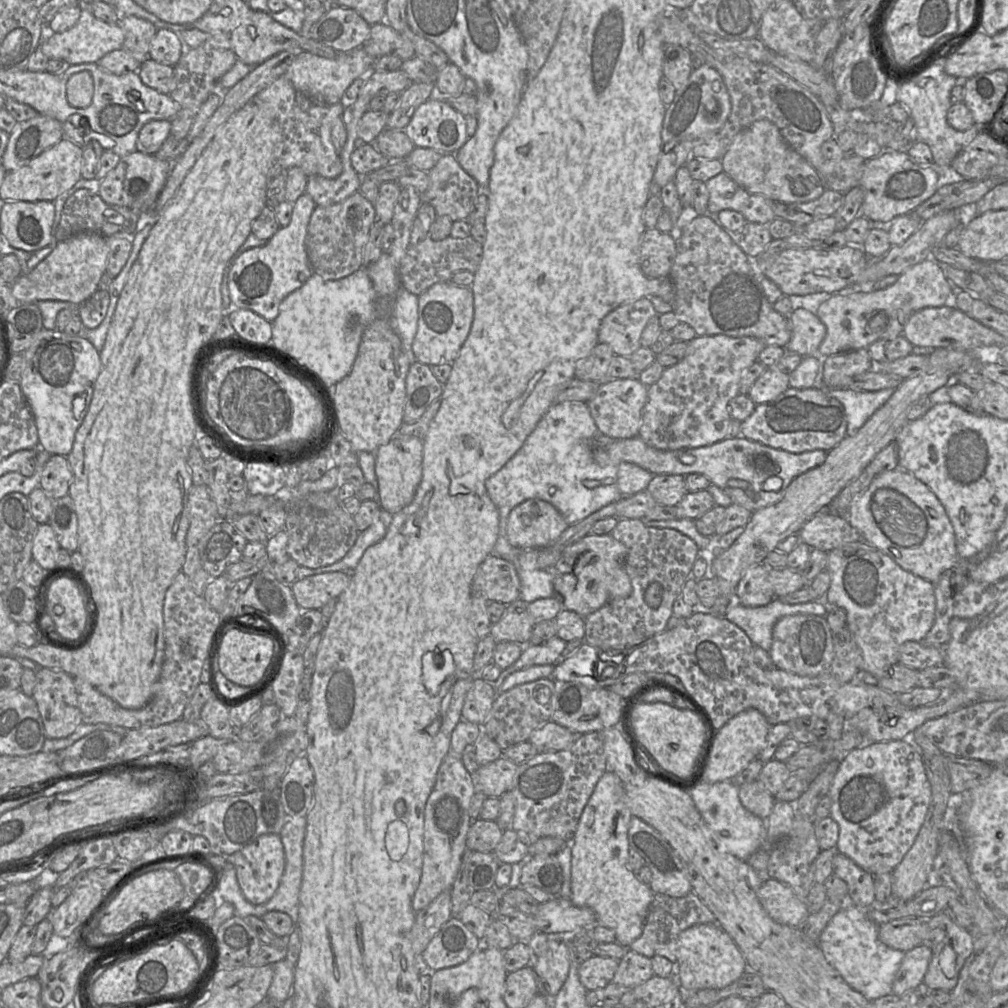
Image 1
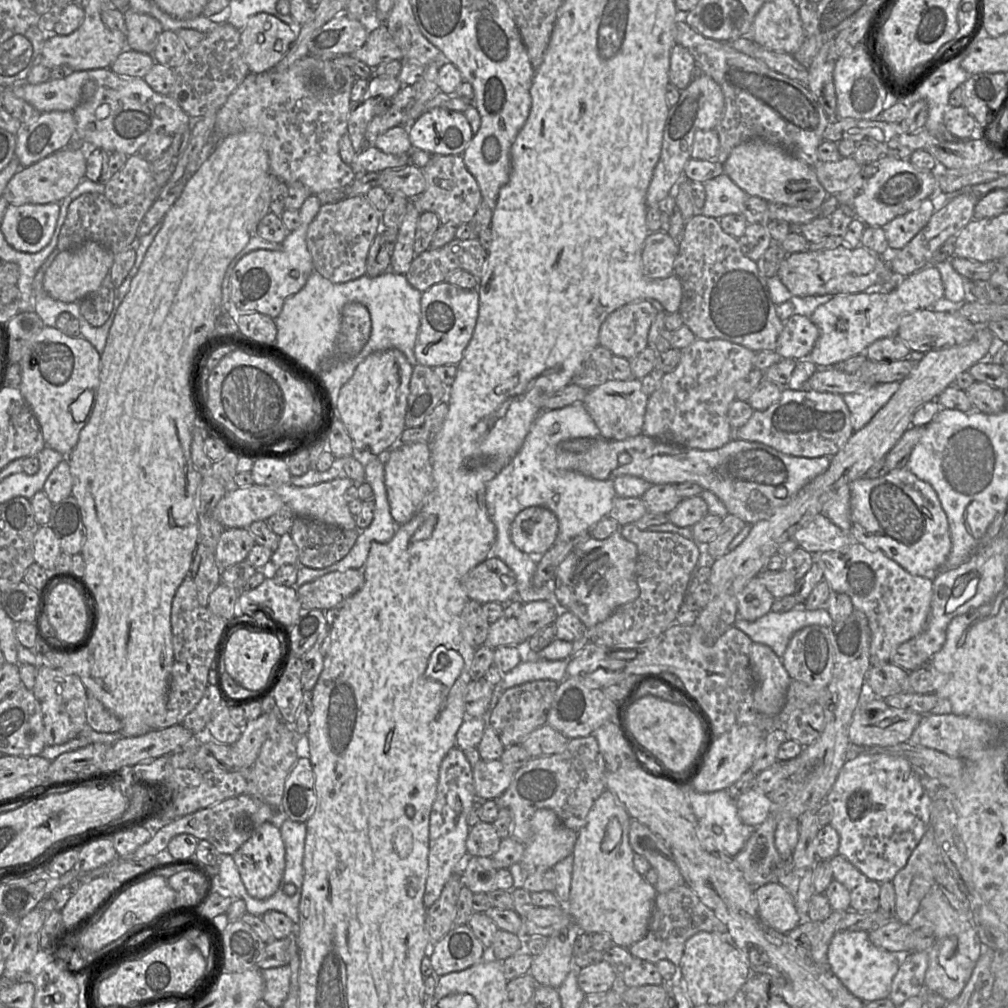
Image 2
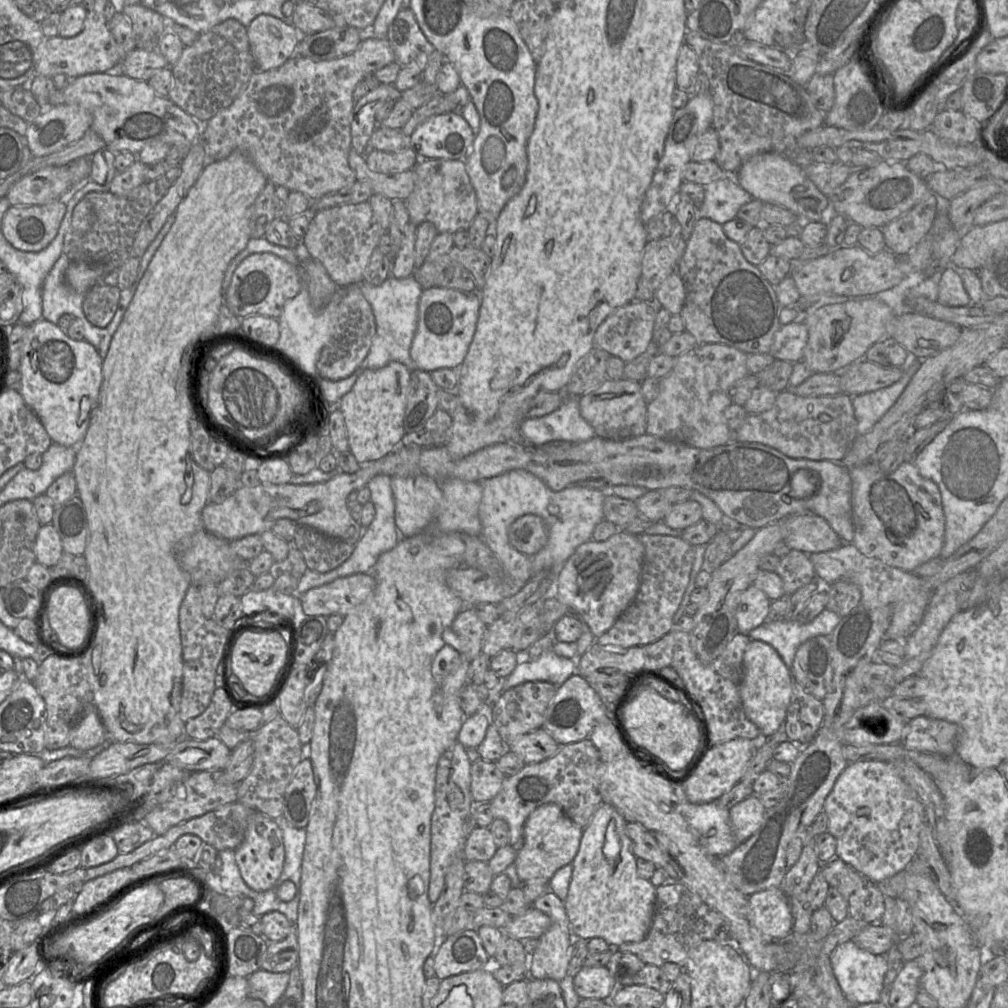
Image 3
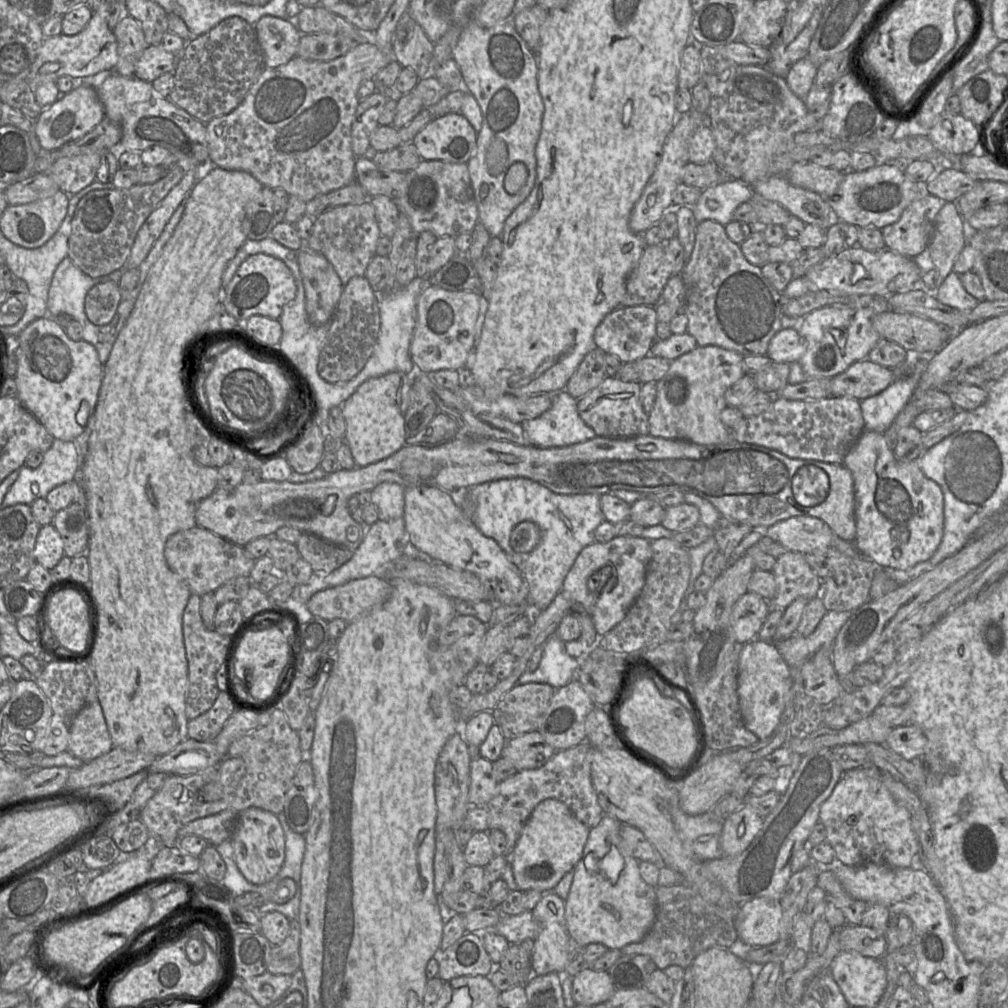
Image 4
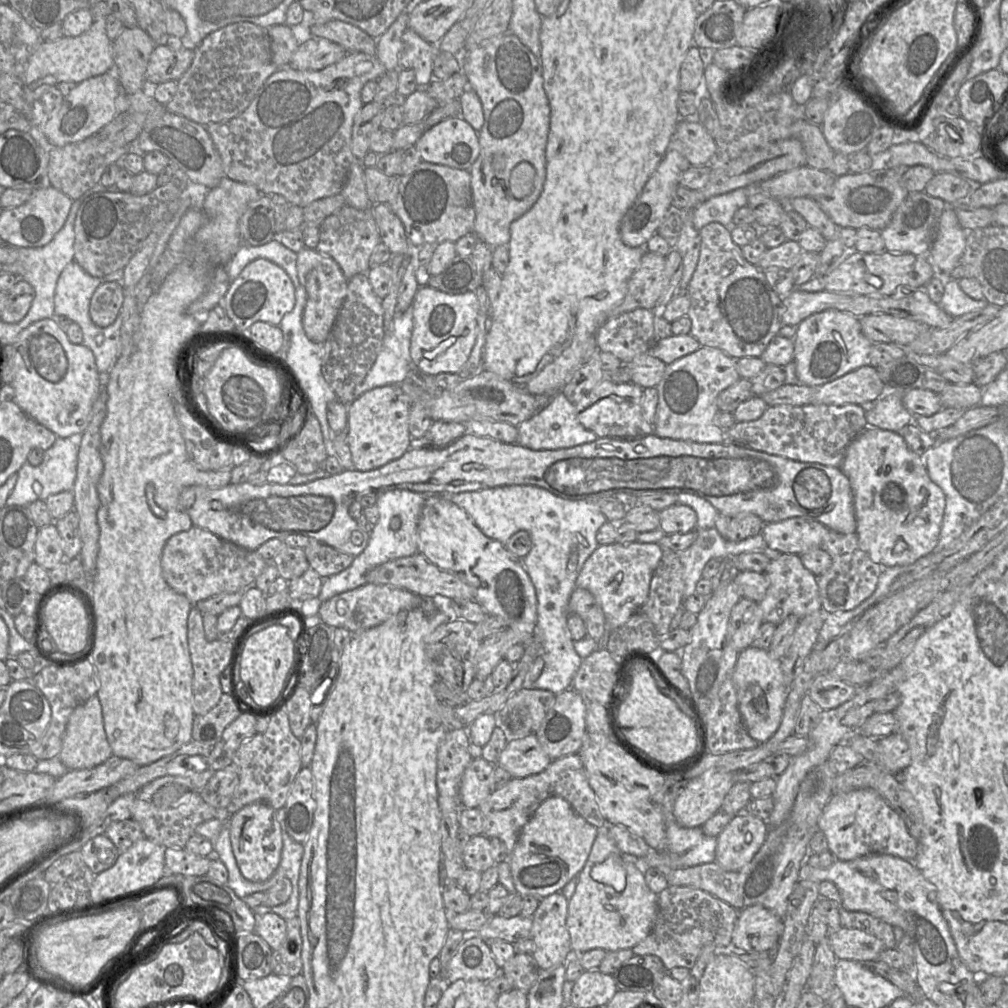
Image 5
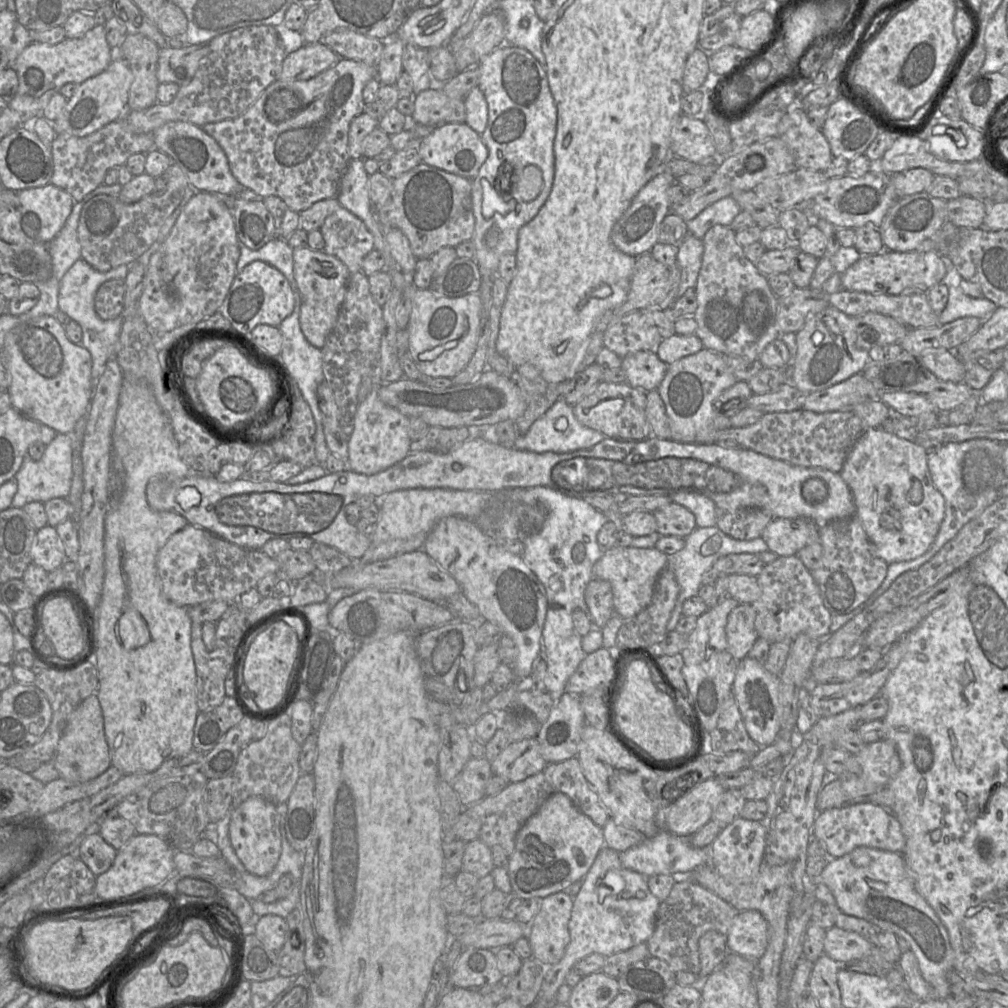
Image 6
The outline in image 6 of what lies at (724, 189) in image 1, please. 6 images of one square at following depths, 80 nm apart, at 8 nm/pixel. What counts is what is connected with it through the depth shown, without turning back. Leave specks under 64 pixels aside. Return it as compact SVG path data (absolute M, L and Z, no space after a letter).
M732 196L721 198L707 206L695 218L686 221L688 232L703 239L705 233L714 225L730 226L741 211L740 206Z

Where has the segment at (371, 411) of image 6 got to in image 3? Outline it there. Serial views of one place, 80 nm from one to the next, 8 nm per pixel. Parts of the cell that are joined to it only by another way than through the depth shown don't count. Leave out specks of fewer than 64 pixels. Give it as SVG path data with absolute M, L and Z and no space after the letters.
M397 361L382 368L366 369L358 376L352 389L334 406L344 416L349 448L359 464L378 460L398 447L406 433L404 415L410 379L411 371Z

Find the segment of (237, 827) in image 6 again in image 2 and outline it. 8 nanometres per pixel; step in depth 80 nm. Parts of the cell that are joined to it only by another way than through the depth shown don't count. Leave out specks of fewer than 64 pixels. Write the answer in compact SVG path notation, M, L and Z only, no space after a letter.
M275 823L261 824L232 856L251 897L264 900L276 892L285 869L285 844L280 829Z

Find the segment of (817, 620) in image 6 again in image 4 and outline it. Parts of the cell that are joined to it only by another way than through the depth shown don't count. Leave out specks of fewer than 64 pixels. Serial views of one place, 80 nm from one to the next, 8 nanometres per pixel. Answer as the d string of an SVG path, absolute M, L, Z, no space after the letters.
M787 551L776 559L772 569L776 582L776 594L768 601L771 609L786 609L795 599L804 597L808 600L821 595L821 579L812 570L803 554Z

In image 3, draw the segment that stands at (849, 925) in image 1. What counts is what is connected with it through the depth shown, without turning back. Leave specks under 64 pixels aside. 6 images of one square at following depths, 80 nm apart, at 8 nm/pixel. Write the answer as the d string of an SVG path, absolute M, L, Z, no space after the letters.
M849 940L838 945L830 954L834 976L851 1005L877 1002L880 1000L884 978L888 970L886 955L872 954Z

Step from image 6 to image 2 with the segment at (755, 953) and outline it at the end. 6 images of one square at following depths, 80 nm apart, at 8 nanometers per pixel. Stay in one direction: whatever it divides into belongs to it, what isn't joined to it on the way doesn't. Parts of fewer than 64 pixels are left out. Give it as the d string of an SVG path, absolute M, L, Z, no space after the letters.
M777 881L754 889L759 919L769 928L787 934L800 923L792 896Z

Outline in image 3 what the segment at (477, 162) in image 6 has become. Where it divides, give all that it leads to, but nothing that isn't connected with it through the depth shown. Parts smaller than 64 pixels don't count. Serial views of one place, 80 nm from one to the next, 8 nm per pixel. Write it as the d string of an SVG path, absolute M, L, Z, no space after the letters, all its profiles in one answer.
M460 112L432 116L410 135L410 145L420 159L464 160L475 135Z

